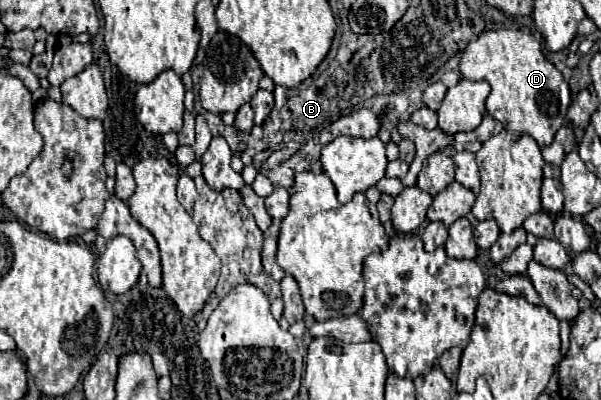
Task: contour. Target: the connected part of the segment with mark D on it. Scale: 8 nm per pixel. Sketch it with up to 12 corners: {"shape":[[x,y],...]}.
{"shape":[[521,30],[481,32],[461,56],[487,114],[549,146],[571,102]]}

